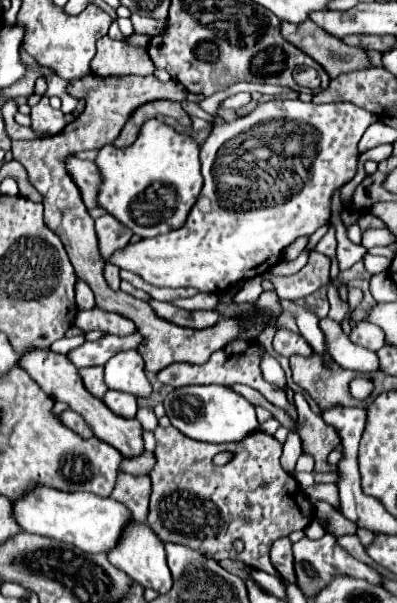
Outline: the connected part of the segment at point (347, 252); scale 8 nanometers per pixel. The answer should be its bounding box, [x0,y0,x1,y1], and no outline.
[330,189,367,270]

